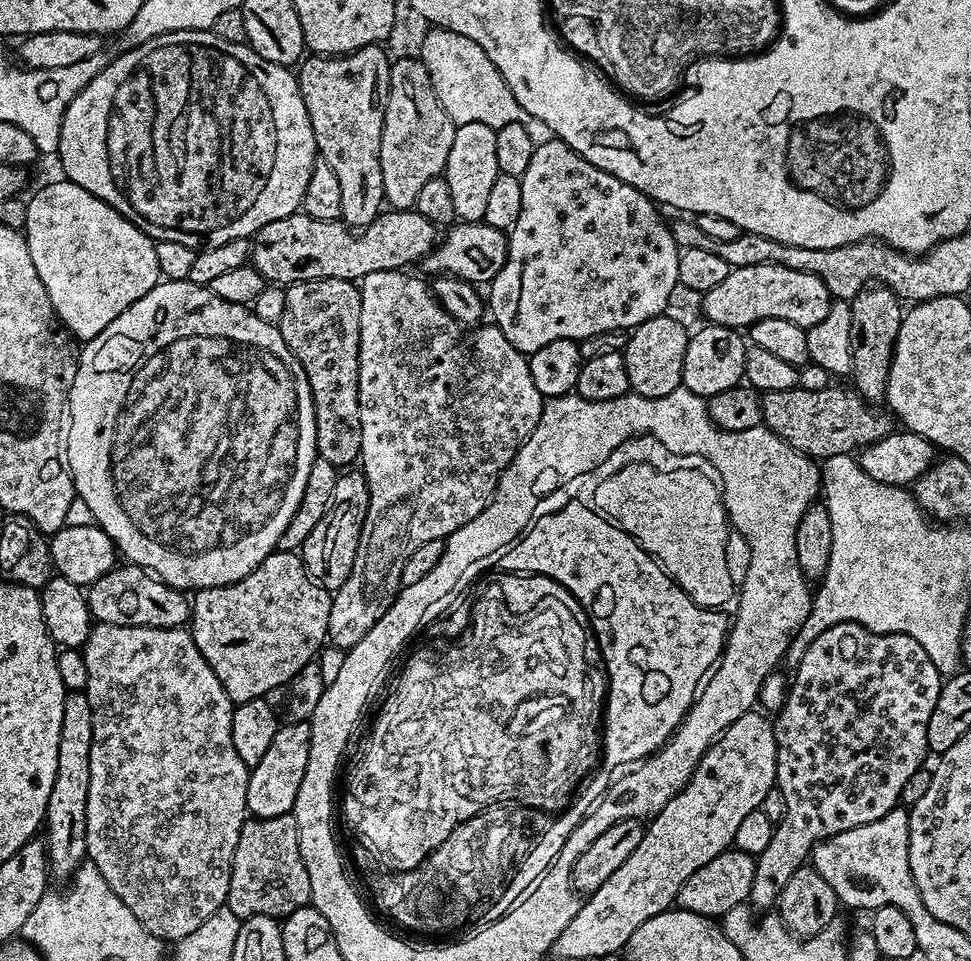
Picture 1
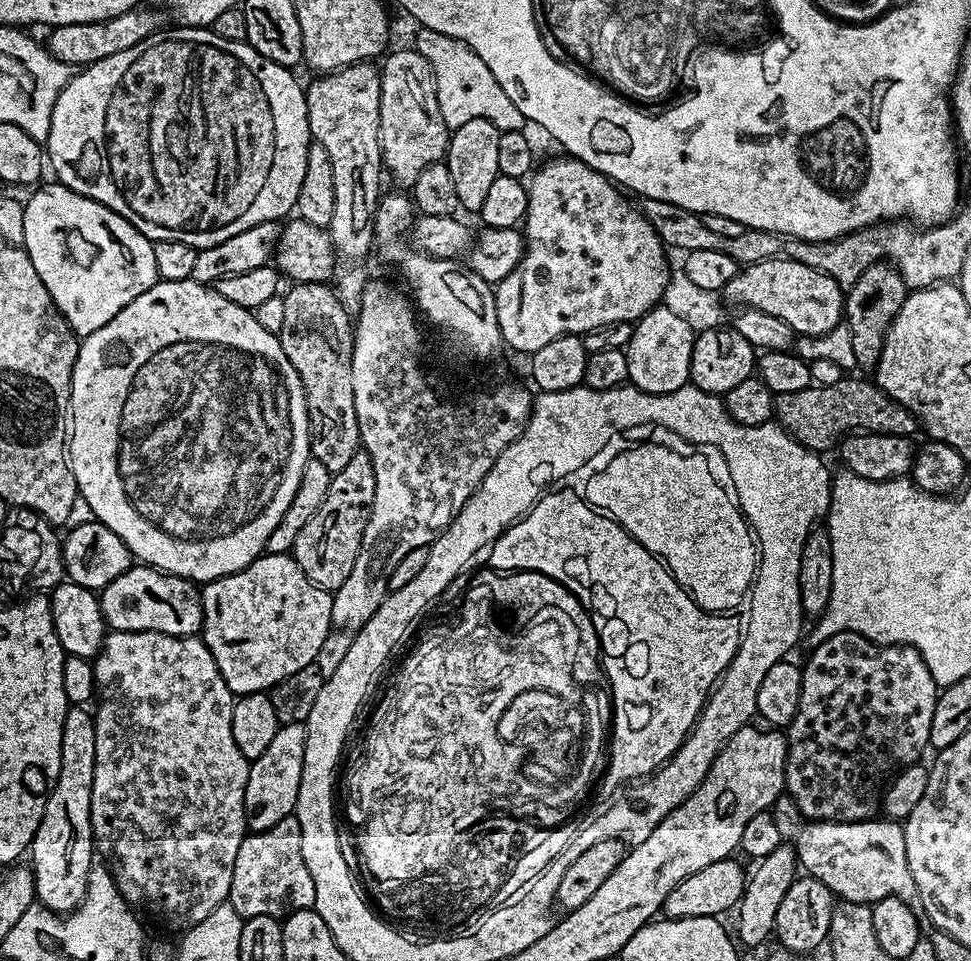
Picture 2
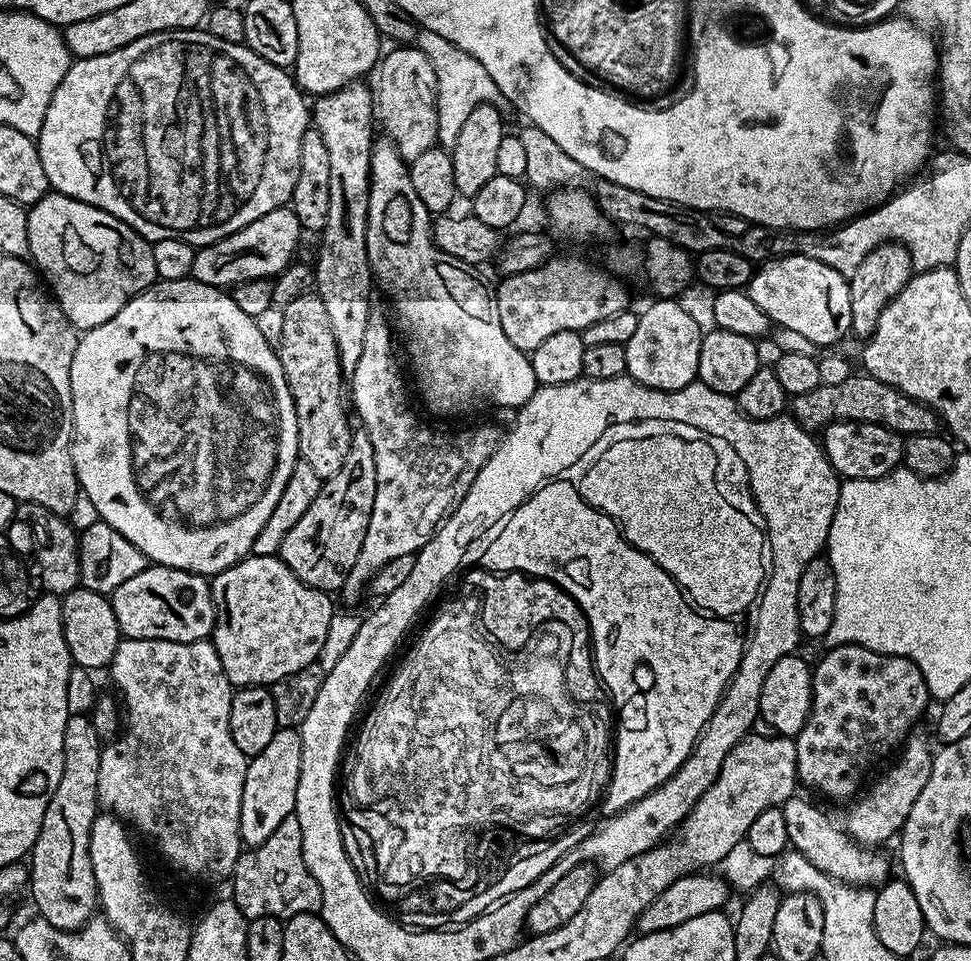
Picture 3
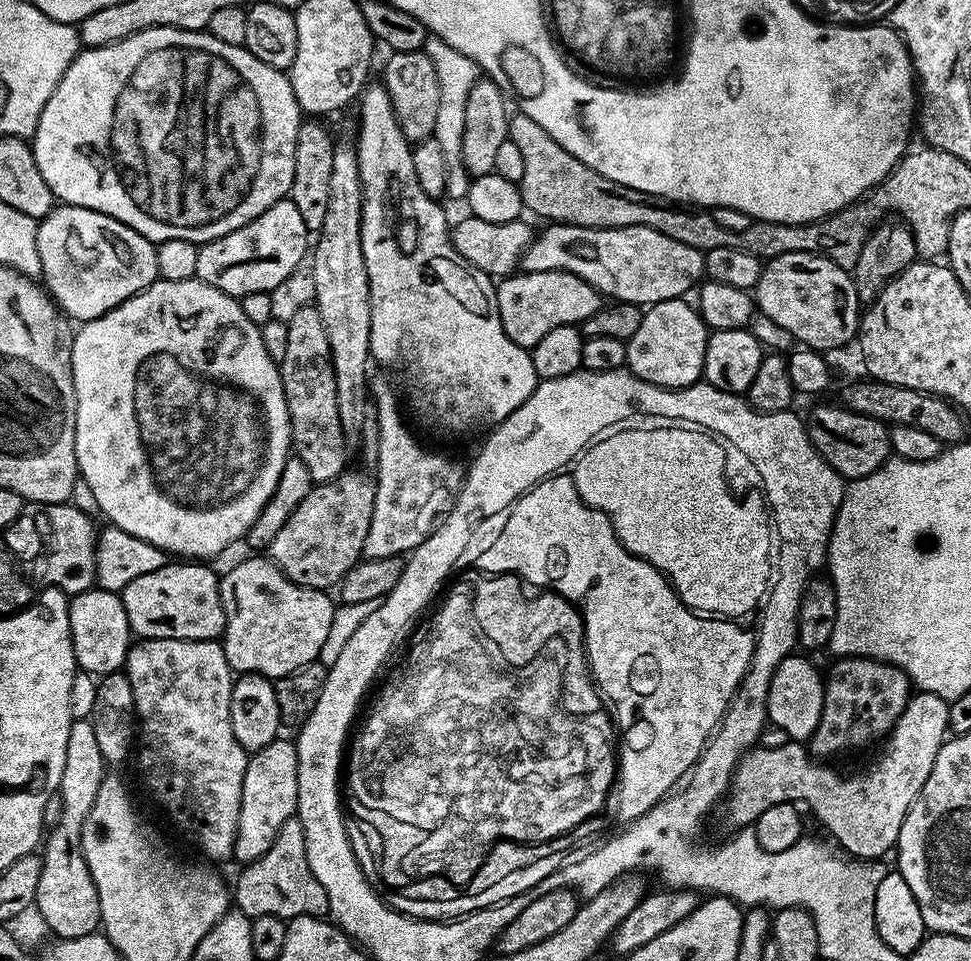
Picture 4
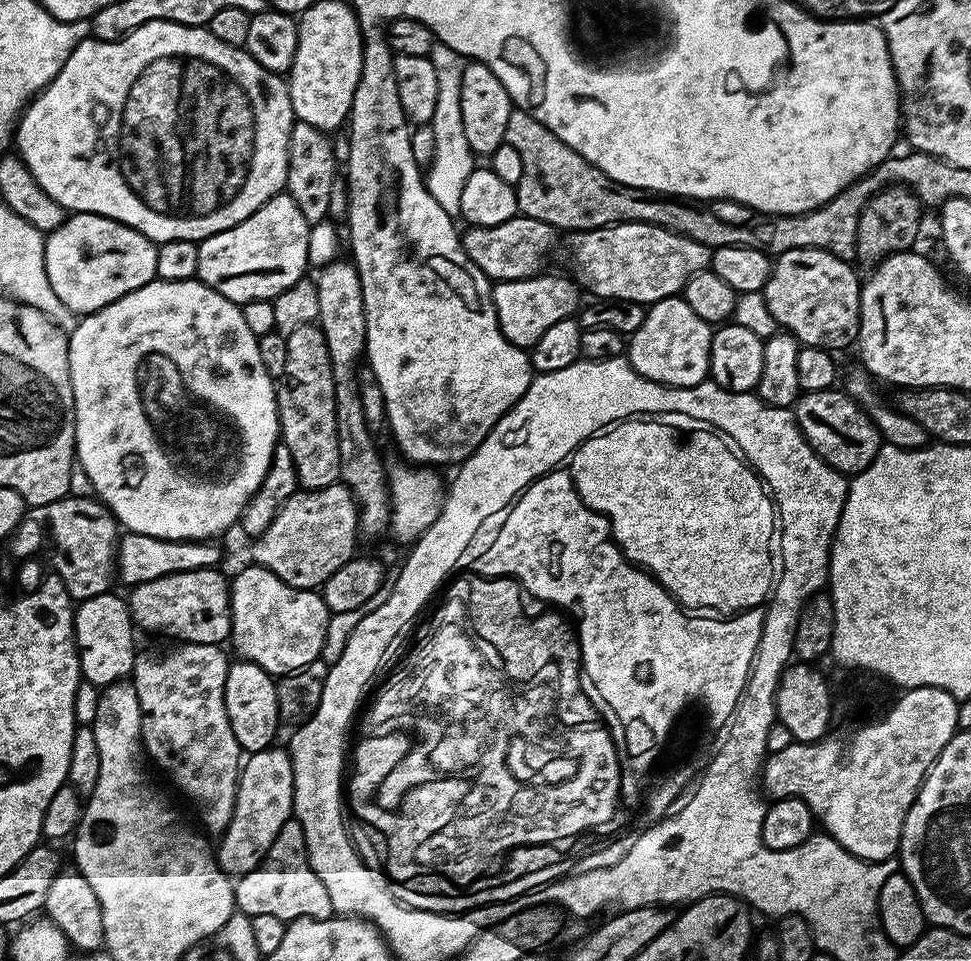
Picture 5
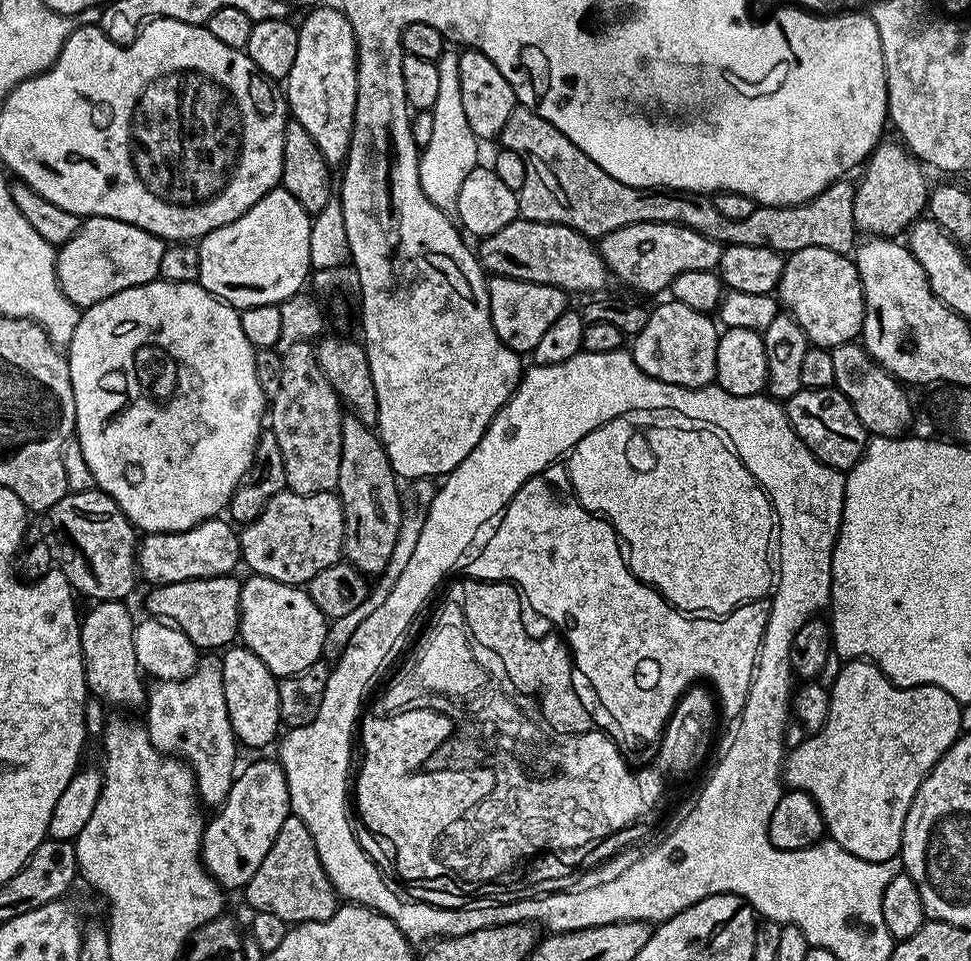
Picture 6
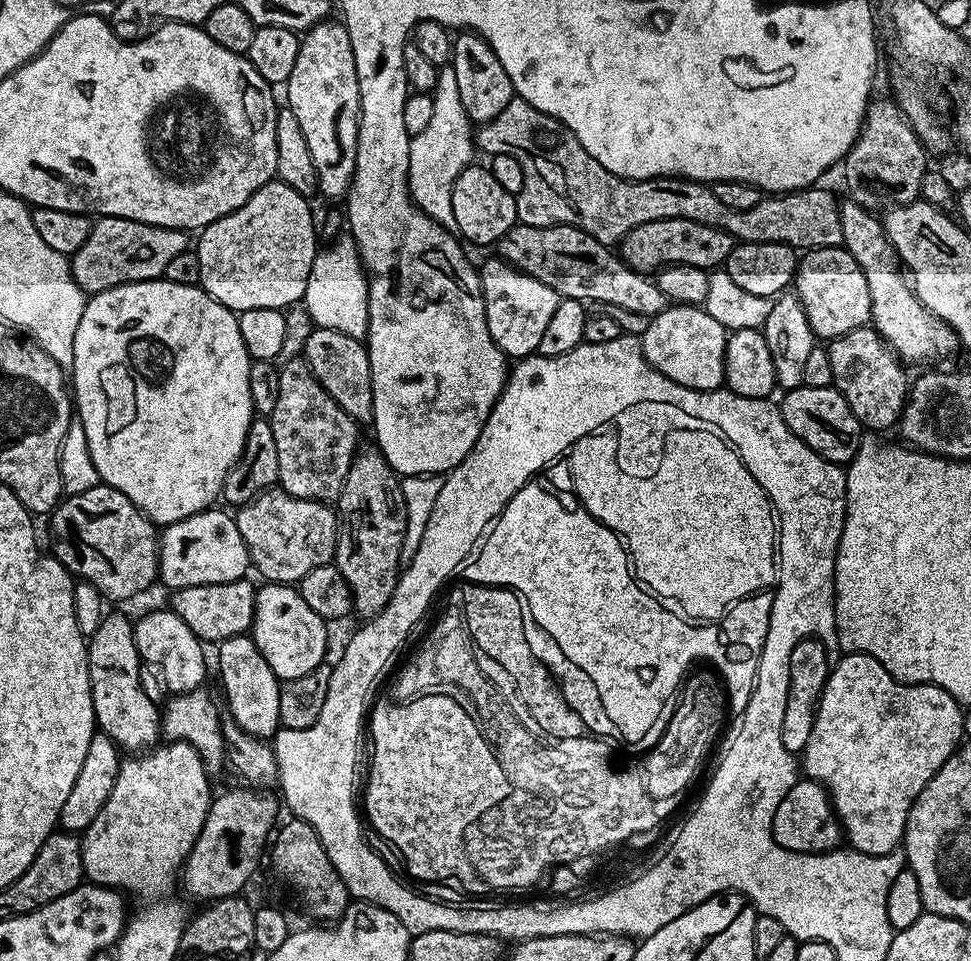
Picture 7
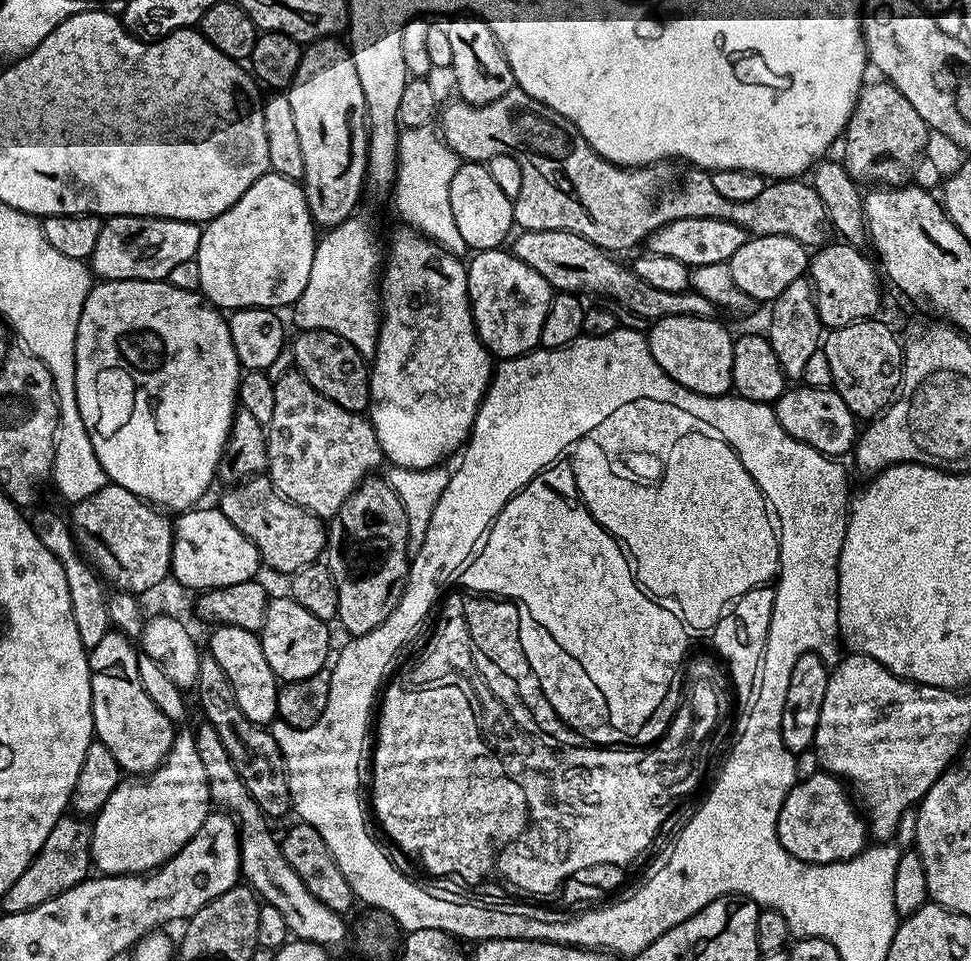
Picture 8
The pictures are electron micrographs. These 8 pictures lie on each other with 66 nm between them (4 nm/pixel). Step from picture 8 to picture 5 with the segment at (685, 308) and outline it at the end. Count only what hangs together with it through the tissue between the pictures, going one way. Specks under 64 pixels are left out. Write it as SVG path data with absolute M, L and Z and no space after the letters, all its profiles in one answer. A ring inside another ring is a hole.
M519 214L512 216L506 222L498 222L498 226L472 226L463 233L462 243L470 262L482 270L488 279L493 282L502 280L525 280L531 276L539 276L545 271L544 263L548 260L548 255L552 252L552 247L557 247L558 232L557 229L550 227L546 222L538 222L538 218L521 216Z

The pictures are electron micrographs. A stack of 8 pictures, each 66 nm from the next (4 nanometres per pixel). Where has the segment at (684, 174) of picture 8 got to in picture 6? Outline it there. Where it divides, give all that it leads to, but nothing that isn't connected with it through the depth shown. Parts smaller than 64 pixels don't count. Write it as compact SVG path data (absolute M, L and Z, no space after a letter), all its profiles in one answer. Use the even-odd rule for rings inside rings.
M517 106L506 118L506 126L502 126L498 137L500 148L509 148L526 162L526 182L522 182L522 190L518 194L520 216L534 222L550 222L565 224L589 238L599 238L618 230L627 224L642 222L658 222L659 224L681 224L690 230L698 230L698 234L706 234L706 238L714 238L721 246L766 246L781 254L791 254L798 250L806 250L810 246L822 246L822 250L834 250L845 254L854 248L854 225L852 223L852 194L854 184L851 179L841 178L833 182L829 188L822 190L805 204L794 206L758 206L754 214L747 218L725 218L718 206L707 195L698 192L677 192L675 190L657 190L655 188L635 188L626 186L626 182L618 182L618 178L610 178L598 162L586 158L558 126L550 126L546 118L523 106Z

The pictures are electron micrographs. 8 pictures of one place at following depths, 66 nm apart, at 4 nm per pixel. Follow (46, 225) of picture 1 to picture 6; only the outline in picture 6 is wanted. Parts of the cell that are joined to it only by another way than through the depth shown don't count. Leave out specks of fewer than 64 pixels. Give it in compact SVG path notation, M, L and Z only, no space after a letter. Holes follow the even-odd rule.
M89 216L56 254L56 277L60 289L83 310L127 288L157 279L166 244L160 237L133 224L105 216Z

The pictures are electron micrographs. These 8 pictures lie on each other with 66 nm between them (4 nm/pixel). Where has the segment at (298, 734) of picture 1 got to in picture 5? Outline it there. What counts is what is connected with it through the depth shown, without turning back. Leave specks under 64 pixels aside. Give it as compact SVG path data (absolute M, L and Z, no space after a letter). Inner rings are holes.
M279 746L261 752L251 753L243 761L240 769L240 785L236 795L236 805L232 821L227 830L219 837L220 845L215 845L216 863L227 876L239 878L250 874L264 861L278 830L293 819L294 809L294 770L292 757Z

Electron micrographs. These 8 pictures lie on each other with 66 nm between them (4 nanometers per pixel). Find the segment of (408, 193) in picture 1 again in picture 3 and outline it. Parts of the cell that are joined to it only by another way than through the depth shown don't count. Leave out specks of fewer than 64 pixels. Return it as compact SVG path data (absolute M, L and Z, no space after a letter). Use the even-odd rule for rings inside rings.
M396 46L393 52L385 51L378 65L378 120L384 123L387 139L395 144L398 154L406 162L418 154L437 147L438 110L436 109L436 79L430 58L415 46Z

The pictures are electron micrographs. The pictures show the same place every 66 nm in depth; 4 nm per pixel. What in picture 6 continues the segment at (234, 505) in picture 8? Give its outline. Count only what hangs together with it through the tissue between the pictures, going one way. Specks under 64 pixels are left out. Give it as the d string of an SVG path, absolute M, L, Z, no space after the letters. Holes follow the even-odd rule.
M282 491L274 494L270 502L250 523L239 529L240 559L249 573L266 578L274 578L274 582L284 585L303 587L314 574L321 573L330 566L341 563L344 554L344 507L336 492L319 492L318 494L298 494Z

